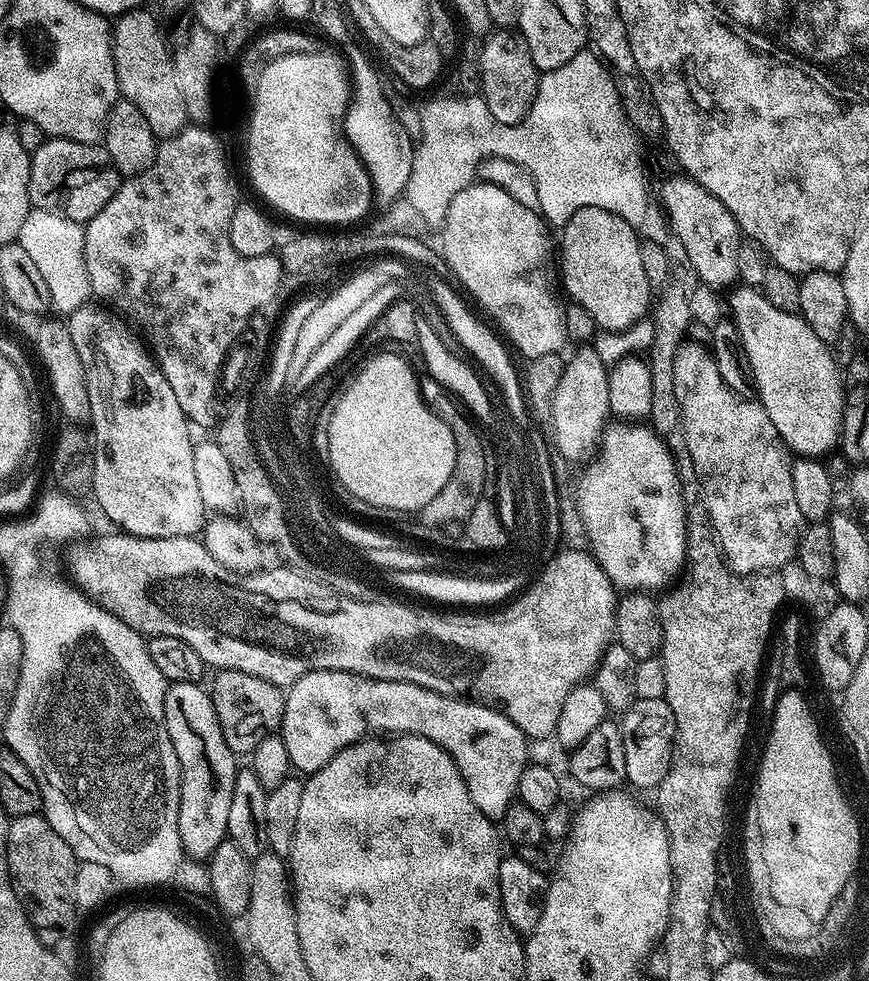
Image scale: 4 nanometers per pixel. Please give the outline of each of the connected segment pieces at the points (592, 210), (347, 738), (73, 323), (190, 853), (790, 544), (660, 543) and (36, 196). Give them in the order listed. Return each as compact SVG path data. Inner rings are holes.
M586 206L579 208L571 216L568 221L562 225L561 236L558 236L558 276L562 281L562 288L565 293L569 292L571 299L582 306L582 310L586 310L586 314L590 314L590 318L594 318L597 327L602 330L611 332L622 331L631 327L639 319L647 317L650 312L650 305L654 300L654 290L650 286L650 282L646 282L646 273L642 267L642 250L640 249L642 240L641 237L636 237L637 229L630 222L626 222L622 218L618 218L618 214L610 214L606 210L602 210L598 206Z
M339 670L308 672L305 676L300 676L296 679L292 683L291 688L287 689L284 698L284 717L280 723L278 735L285 742L286 752L289 754L289 762L296 772L297 770L304 772L300 774L317 772L322 766L326 766L326 762L330 762L330 758L334 758L334 754L346 750L351 744L356 744L358 741L371 737L373 734L421 736L422 738L430 738L430 742L434 742L434 746L442 746L442 750L446 750L446 754L450 754L450 758L454 758L454 766L458 766L458 774L462 774L462 782L466 782L466 790L470 790L470 798L474 798L474 806L478 806L478 810L482 810L482 814L486 814L486 818L490 818L493 822L503 821L506 810L517 799L518 778L522 778L522 770L528 767L530 763L530 757L528 757L529 741L526 739L524 732L518 730L518 726L514 726L514 722L510 717L505 716L503 712L484 702L461 698L457 695L447 696L441 692L435 692L429 688L423 688L417 684L402 682L401 680L372 680L368 676L359 676L353 672L340 672Z
M86 302L78 310L67 313L66 323L70 338L74 338L74 350L78 350L78 358L82 358L84 381L90 394L90 440L94 445L91 495L96 496L101 510L116 523L115 527L129 536L196 536L206 523L206 509L202 494L198 494L198 481L194 479L194 439L188 433L190 421L182 406L178 406L170 382L166 382L143 339L115 311L96 302Z
M169 683L168 693L164 699L164 721L166 734L170 734L170 742L174 746L174 754L178 754L180 763L180 805L178 806L178 834L184 847L184 855L189 861L207 861L214 854L219 844L225 843L230 822L230 794L234 794L234 778L238 771L237 753L226 746L226 738L222 734L222 726L218 726L218 714L214 710L214 702L207 691L200 689L199 683Z
M685 342L680 345L678 354L674 358L674 394L680 407L680 428L684 432L684 448L688 451L688 456L692 459L692 468L696 471L696 476L700 479L700 492L704 495L704 508L708 511L708 516L712 519L712 532L719 551L729 568L737 574L751 574L753 572L770 572L780 570L783 564L788 564L797 559L797 548L800 544L802 529L806 522L802 514L798 511L798 501L794 499L794 482L792 481L792 460L789 449L786 447L784 439L774 430L774 422L770 422L770 414L759 402L759 399L739 396L726 382L722 382L722 374L718 374L718 366L714 362L711 351L703 344L695 342Z
M616 422L613 428L612 425L605 427L598 441L598 451L600 450L600 453L597 454L596 461L581 474L580 481L576 484L576 512L580 515L580 524L584 527L585 534L588 535L589 546L587 545L587 547L590 549L590 555L598 562L600 569L610 578L613 586L624 592L652 594L655 593L655 588L665 587L664 589L667 589L685 571L690 543L688 544L688 516L684 513L684 492L680 489L680 476L676 473L676 460L672 457L671 450L664 445L667 443L651 427L645 426L643 428L640 424L643 423Z
M48 138L36 152L31 153L31 157L28 193L33 209L62 214L81 226L92 220L110 198L114 198L122 183L110 154L99 143L83 144Z

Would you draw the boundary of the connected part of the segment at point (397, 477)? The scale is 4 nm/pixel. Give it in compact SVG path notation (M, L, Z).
M383 352L376 354L381 356L374 357L369 364L367 361L340 393L332 416L326 421L329 436L327 460L335 479L340 479L345 490L361 500L361 505L373 504L383 510L393 508L396 512L415 513L446 486L455 464L454 435L420 396L417 373L412 373L411 366L402 357Z

